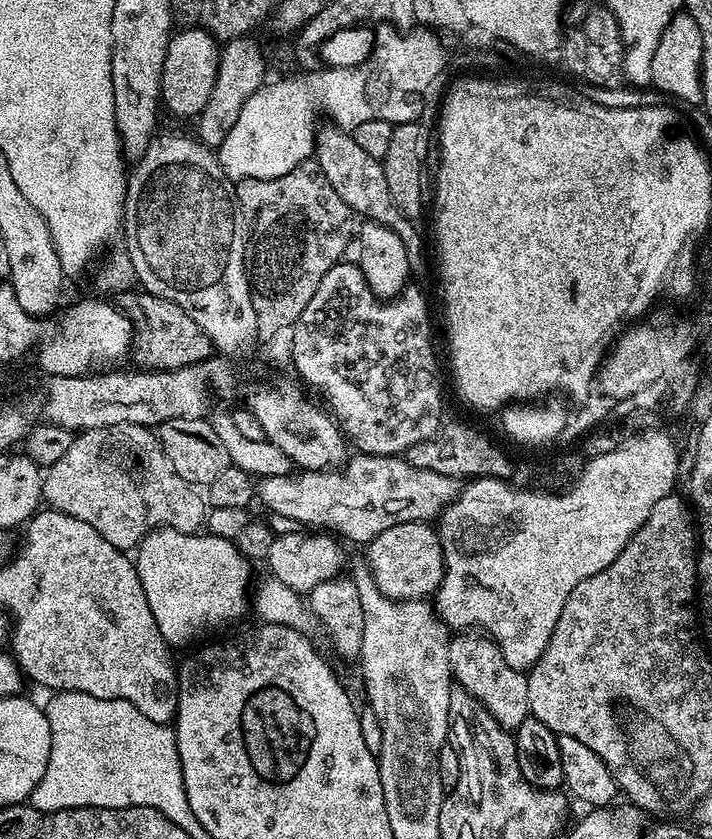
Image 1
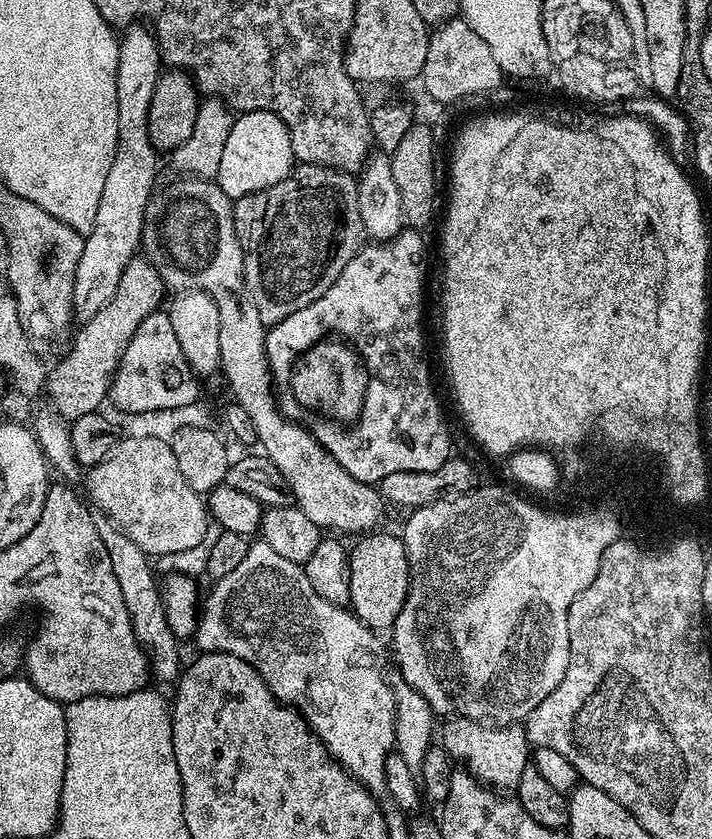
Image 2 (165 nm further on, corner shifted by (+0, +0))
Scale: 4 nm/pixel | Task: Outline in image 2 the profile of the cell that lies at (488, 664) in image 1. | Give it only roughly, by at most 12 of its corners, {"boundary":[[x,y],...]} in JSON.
{"boundary":[[452,718],[442,743],[493,790],[515,789],[530,767],[519,723]]}

